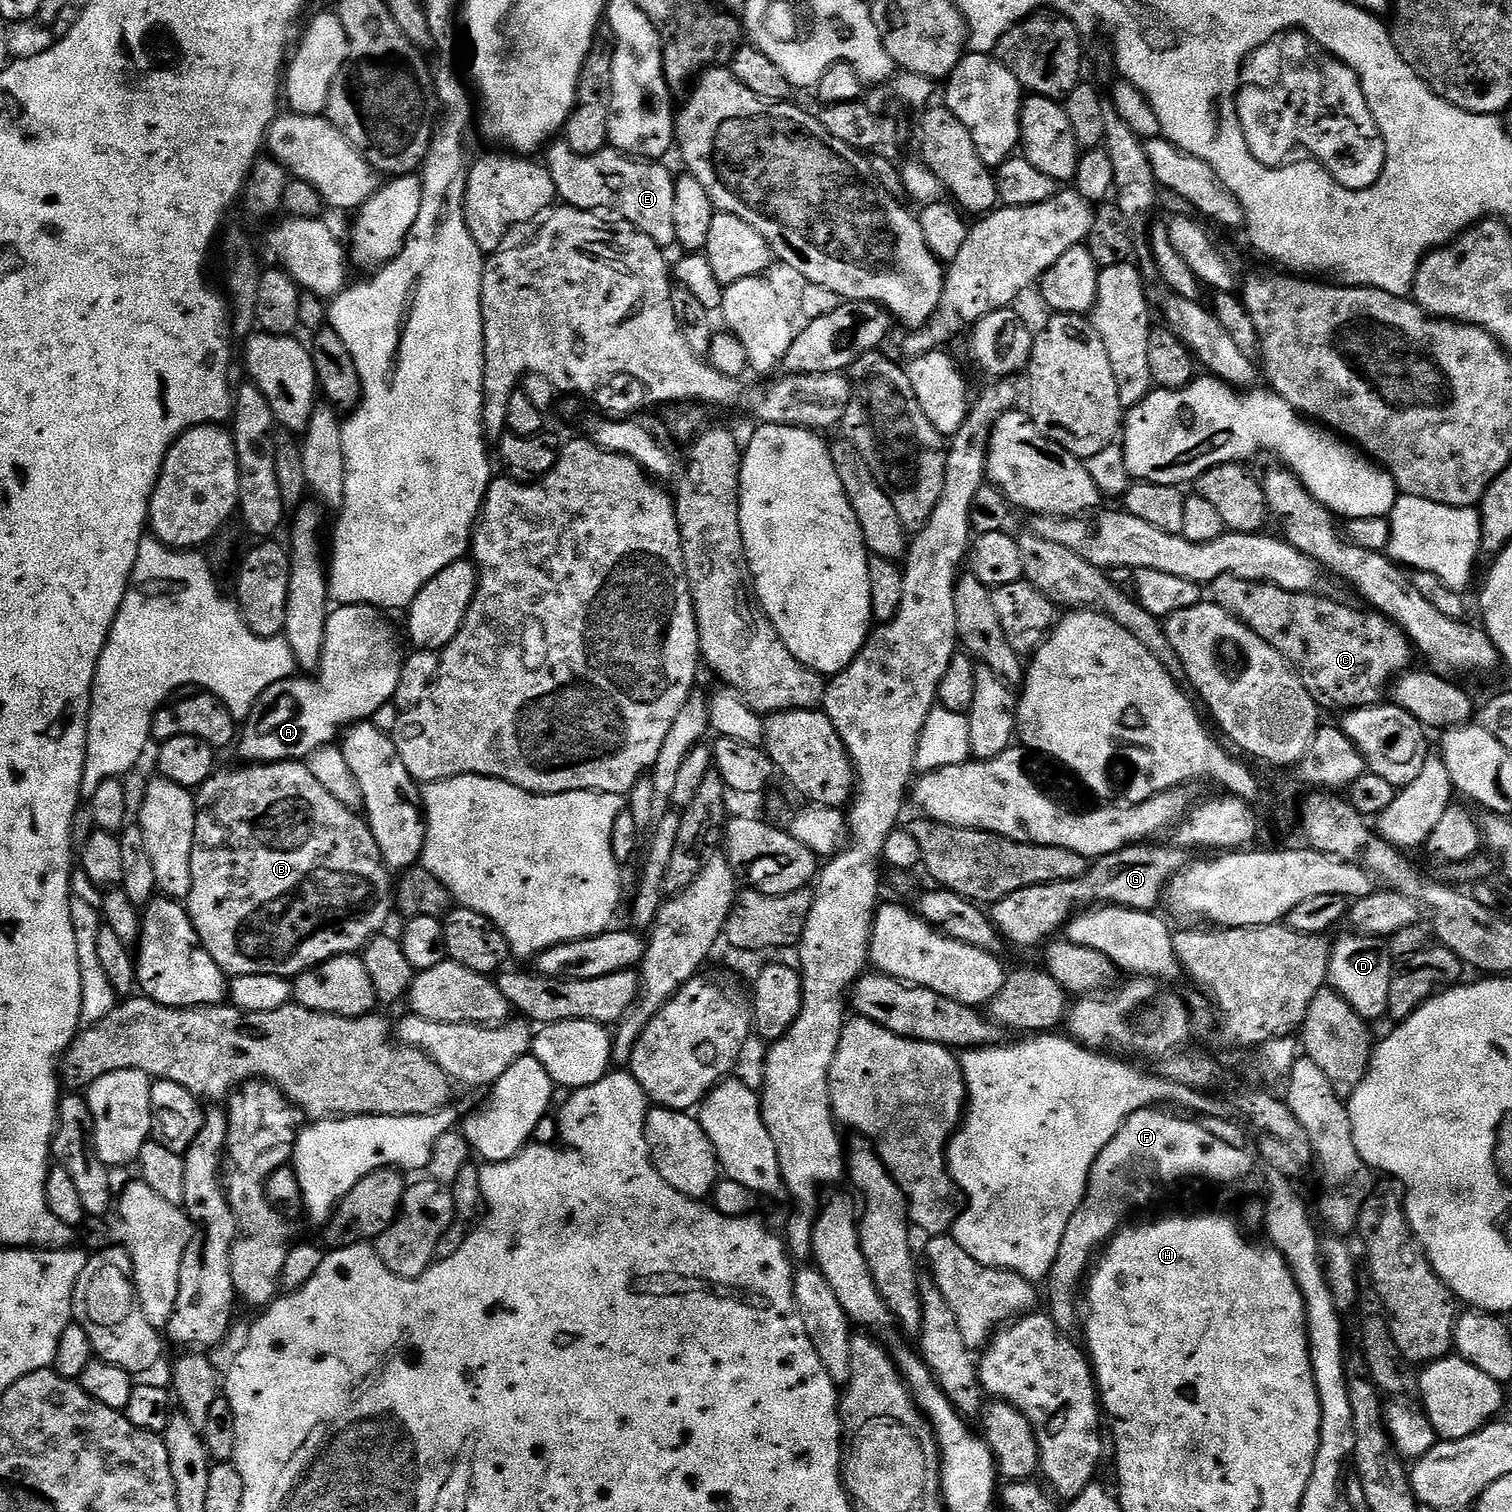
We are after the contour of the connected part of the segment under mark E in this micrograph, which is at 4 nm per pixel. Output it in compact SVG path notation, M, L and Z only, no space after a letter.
M566 142L553 143L547 152L548 173L550 178L554 178L557 197L567 207L580 208L583 212L599 213L603 210L605 213L615 214L621 221L646 234L646 238L653 240L661 250L668 250L668 247L676 244L674 232L676 176L664 162L637 162L633 157L626 156L611 146L598 154L579 156L570 150Z

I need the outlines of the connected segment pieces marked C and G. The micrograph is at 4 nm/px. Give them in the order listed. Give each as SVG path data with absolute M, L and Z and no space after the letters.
M1237 576L1214 578L1210 591L1211 603L1222 606L1254 630L1258 638L1274 646L1325 709L1347 710L1381 703L1390 681L1413 667L1414 645L1408 635L1375 610L1351 608L1316 592L1291 592Z
M1141 842L1121 852L1101 856L1089 867L1085 876L1077 880L1014 890L1014 894L991 905L990 919L1011 947L1013 944L1016 948L1032 948L1055 937L1059 933L1056 931L1059 928L1061 931L1077 910L1089 906L1133 908L1139 912L1155 909L1155 904L1159 900L1161 903L1165 895L1169 880L1185 867L1186 859L1179 847L1155 848L1154 845L1152 842Z

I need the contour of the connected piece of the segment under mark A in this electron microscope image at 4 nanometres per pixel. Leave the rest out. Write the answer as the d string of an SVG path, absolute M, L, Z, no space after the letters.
M342 604L329 611L326 642L318 669L320 680L289 678L270 686L260 695L238 736L238 749L240 748L240 756L244 759L241 761L254 764L281 764L287 760L307 761L320 748L331 745L336 735L337 739L353 724L371 721L372 715L379 708L393 703L404 660L400 656L396 632L388 625L384 616L387 615L371 604Z

